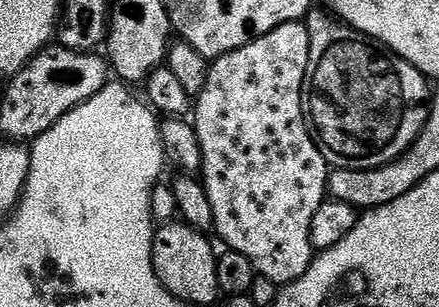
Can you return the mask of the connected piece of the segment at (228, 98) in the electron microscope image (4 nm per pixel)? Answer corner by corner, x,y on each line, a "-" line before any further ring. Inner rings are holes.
288,22
279,28
275,28
270,34
265,34
257,38
254,42
249,42
243,48
224,54
222,58
216,59
210,65
209,79
203,92
198,95
195,102
195,109
191,114
193,129
196,130
199,148
202,152
203,185
205,195
211,204
213,213
213,225
215,234
218,234
226,242
228,249
235,254
247,256
251,264
257,269
258,275
262,279
274,282
277,288
285,288
294,282
300,281
309,271
309,266
313,263
315,251
311,240
311,222
315,220
315,214
319,208
327,201
327,191
329,189
329,175
331,167
326,162
324,156
319,152
316,141
311,137
310,127
307,125
307,102
303,95
307,90
307,79
309,77
309,28
301,22

